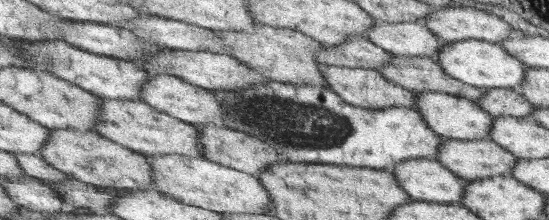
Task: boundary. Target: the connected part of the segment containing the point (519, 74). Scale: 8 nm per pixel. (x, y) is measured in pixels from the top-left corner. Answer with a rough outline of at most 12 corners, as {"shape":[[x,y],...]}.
{"shape":[[446,42],[435,59],[473,87],[522,84],[527,66],[500,44]]}

